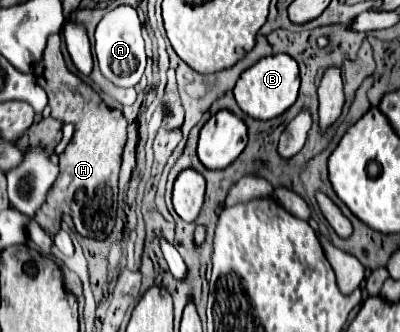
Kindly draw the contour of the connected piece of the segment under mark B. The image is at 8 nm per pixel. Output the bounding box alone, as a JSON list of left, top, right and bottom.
[234,54,300,120]

